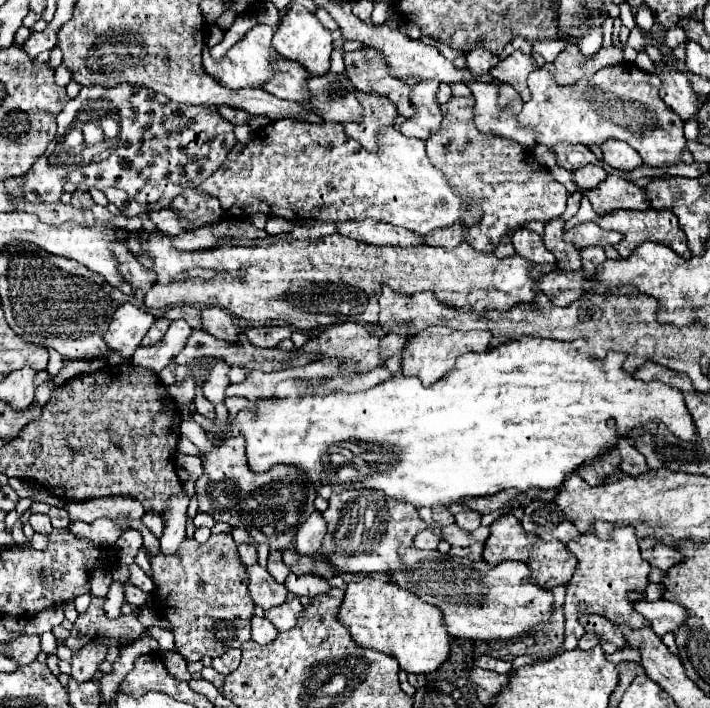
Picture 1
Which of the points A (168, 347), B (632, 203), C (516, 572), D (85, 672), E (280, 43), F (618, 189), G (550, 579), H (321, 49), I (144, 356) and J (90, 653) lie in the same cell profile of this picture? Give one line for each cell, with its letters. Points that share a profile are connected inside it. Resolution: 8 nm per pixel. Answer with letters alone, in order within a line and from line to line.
A I
B F
C
D J
E H
G

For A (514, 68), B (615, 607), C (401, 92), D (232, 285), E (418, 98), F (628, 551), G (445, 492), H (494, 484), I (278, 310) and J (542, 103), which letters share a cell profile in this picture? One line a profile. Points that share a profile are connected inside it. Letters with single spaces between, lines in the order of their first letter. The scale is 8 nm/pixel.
A
B F
C
D I
E
G H
J

